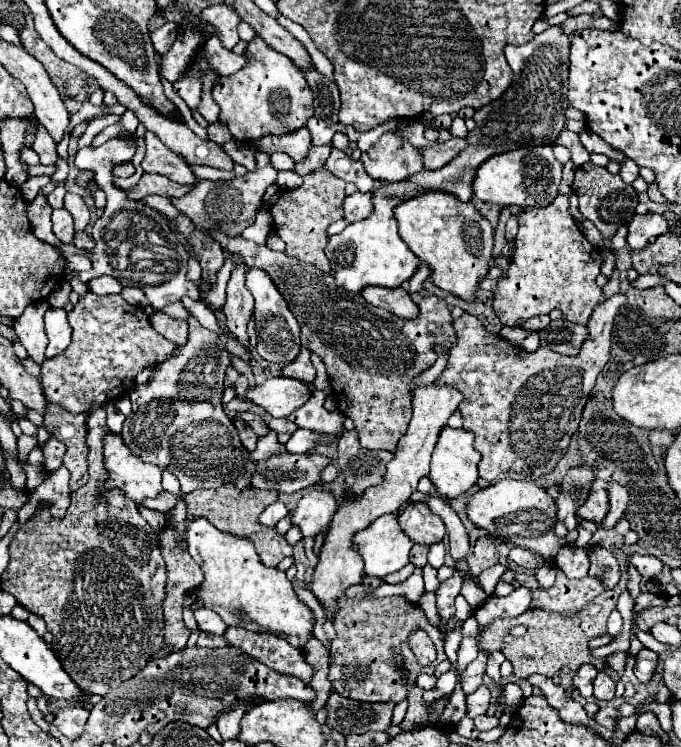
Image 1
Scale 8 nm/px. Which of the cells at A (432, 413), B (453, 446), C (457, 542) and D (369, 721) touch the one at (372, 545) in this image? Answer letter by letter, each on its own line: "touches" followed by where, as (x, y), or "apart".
A: touches (362, 529)
B: apart
C: apart
D: apart

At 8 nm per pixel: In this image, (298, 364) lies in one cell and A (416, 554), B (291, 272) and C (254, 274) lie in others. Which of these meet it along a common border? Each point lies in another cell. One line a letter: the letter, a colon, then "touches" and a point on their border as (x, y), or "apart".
A: apart
B: touches (308, 349)
C: touches (293, 358)

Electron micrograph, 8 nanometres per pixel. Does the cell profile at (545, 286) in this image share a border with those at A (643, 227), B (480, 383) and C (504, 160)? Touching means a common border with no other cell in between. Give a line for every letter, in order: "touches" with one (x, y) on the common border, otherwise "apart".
A: apart
B: touches (594, 309)
C: touches (543, 206)

